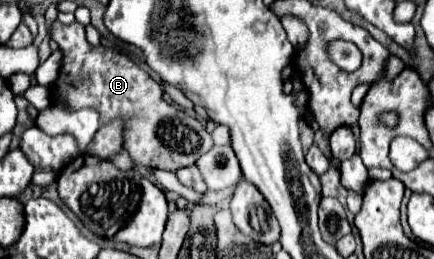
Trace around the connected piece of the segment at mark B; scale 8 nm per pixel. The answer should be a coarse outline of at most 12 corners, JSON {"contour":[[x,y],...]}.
{"contour":[[56,19],[52,97],[126,119],[124,149],[164,171],[214,141],[132,59]]}

